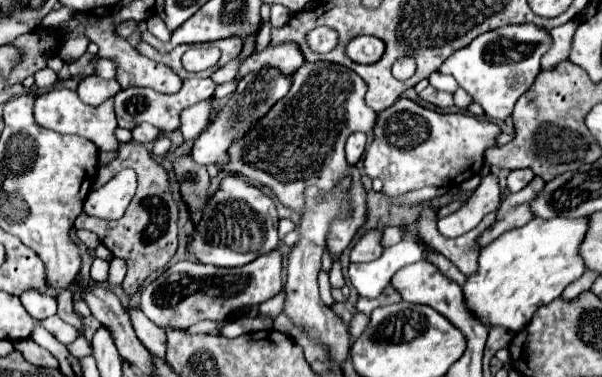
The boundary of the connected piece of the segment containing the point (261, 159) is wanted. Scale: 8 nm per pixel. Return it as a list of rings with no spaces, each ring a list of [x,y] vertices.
[[[304,62],[292,80],[290,92],[272,106],[272,110],[250,130],[248,136],[230,146],[230,164],[226,170],[240,172],[256,184],[274,190],[278,200],[302,212],[304,188],[316,184],[320,190],[330,190],[346,170],[352,172],[352,200],[354,214],[342,222],[334,222],[328,234],[328,254],[332,262],[346,250],[354,234],[362,228],[366,218],[366,192],[360,184],[360,172],[344,158],[344,142],[352,132],[372,132],[376,112],[364,102],[366,82],[350,68],[332,62]]]

